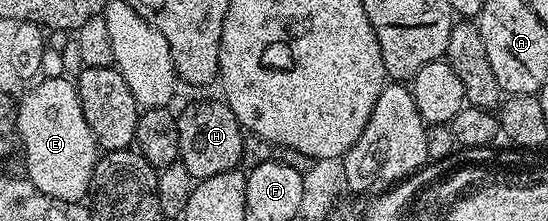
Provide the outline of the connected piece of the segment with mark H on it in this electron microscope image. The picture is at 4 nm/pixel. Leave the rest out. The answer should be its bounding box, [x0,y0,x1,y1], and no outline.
[176,101,246,180]

